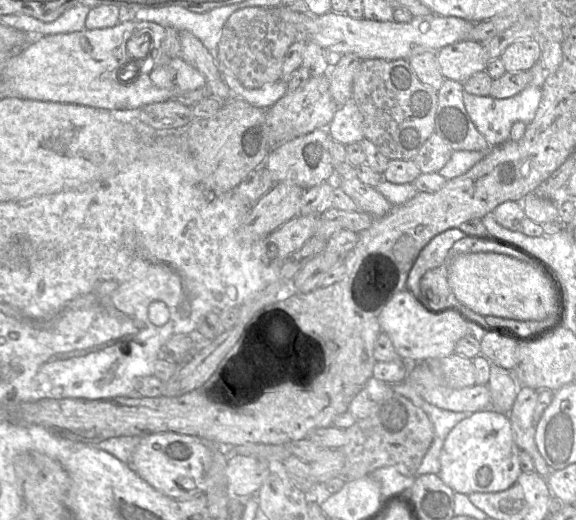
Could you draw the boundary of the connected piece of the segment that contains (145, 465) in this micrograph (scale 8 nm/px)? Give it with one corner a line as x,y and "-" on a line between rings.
164,432
147,435
135,448
129,467
152,488
176,502
191,500
203,494
205,462
208,461
208,440

